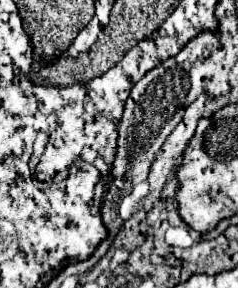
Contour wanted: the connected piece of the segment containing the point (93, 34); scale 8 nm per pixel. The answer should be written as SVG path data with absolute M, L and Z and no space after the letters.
M98 23L96 25L90 25L90 27L82 27L82 31L78 31L78 35L74 37L74 41L66 47L66 51L62 55L68 55L68 57L78 57L78 53L82 51L88 51L90 45L96 41L100 29L98 29Z

